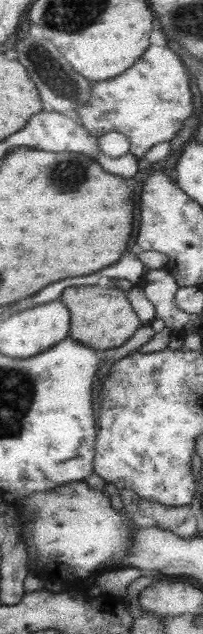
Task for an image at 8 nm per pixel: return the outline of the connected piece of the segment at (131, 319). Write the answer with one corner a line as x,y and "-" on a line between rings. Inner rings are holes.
68,287
62,295
62,301
72,311
72,333
70,337
91,348
106,351
122,347
141,329
143,323
128,301
126,293
120,289
104,287

